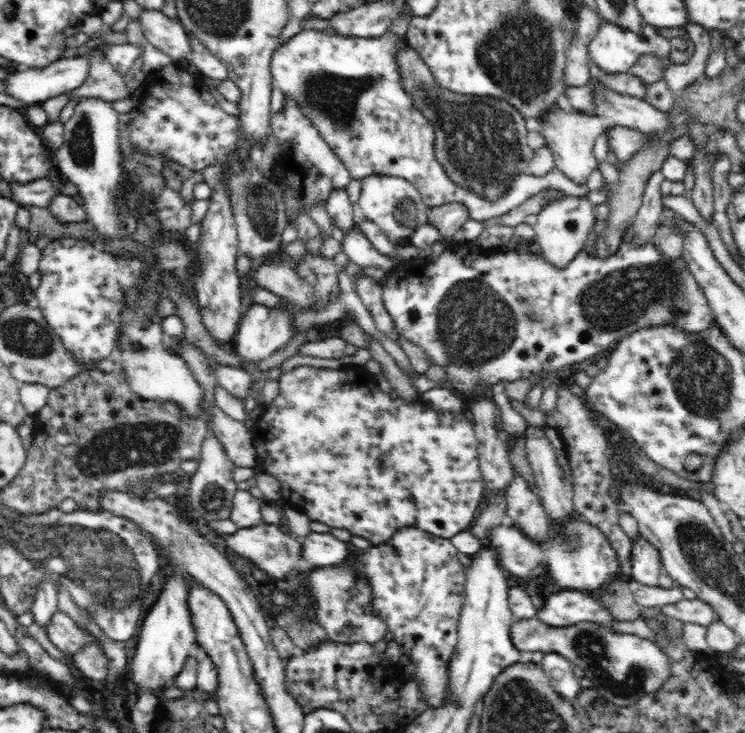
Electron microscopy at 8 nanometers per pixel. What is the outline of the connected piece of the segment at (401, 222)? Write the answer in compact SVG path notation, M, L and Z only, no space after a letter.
M374 175L361 180L362 189L358 204L367 220L375 223L380 231L396 245L398 257L415 261L425 253L416 248L410 240L416 228L428 221L428 206L418 191L408 180L396 176Z

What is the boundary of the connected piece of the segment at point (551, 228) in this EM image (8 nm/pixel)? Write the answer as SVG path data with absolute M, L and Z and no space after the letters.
M562 194L558 200L550 200L542 207L536 216L538 222L534 224L536 233L533 246L538 247L540 253L546 257L550 265L564 268L583 249L584 243L592 234L594 228L594 204L585 197L574 197Z

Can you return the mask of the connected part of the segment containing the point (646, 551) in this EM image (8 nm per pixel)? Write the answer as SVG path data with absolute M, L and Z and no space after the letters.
M642 534L631 541L631 569L628 578L646 586L658 586L664 566L656 547Z

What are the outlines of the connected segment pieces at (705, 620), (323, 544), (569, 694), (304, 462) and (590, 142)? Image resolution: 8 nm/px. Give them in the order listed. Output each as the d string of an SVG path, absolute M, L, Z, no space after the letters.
M698 598L682 599L673 604L660 607L660 617L668 620L678 620L681 623L690 622L708 627L710 622L718 620L716 611L712 610L710 604L703 603Z
M311 531L299 538L302 543L302 554L316 567L327 567L346 561L348 544L331 533Z
M544 653L541 665L551 675L551 685L556 693L566 701L574 702L581 696L580 679L573 672L575 666L570 660L557 653Z
M298 366L294 367L292 370L288 372L283 372L279 378L279 393L272 402L270 402L267 406L264 406L262 410L258 411L256 414L256 420L254 422L253 429L253 440L254 440L254 448L256 449L257 462L256 465L260 466L264 471L272 474L276 480L280 483L281 486L281 500L285 504L285 506L294 508L294 510L298 510L303 512L308 516L309 520L316 520L316 522L323 522L327 524L331 528L344 528L344 530L349 530L354 536L361 536L362 538L366 538L369 540L370 545L381 545L385 543L387 540L390 540L394 533L402 527L418 527L426 532L432 533L432 535L436 535L438 537L450 539L451 536L458 534L458 532L462 532L472 526L478 512L482 508L483 504L480 502L482 500L482 495L484 493L484 481L482 480L482 475L479 467L479 458L478 458L478 440L476 439L476 432L473 428L473 422L470 421L464 413L456 413L456 412L448 412L448 411L436 411L436 409L432 409L432 407L428 406L426 402L420 400L416 403L406 403L404 399L392 398L390 393L384 392L378 387L376 378L368 371L365 367L359 366L347 366L341 367L339 369L327 369L327 368L315 368L310 366Z
M554 104L542 118L538 118L533 126L546 139L547 146L554 154L555 168L568 176L570 181L581 185L589 181L590 174L598 168L594 155L594 141L605 132L604 126L597 116L588 116L575 110L566 112L557 104Z

